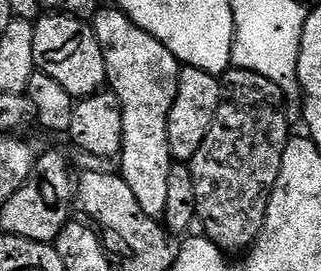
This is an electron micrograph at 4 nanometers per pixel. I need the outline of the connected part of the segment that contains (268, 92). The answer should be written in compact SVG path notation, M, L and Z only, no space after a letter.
M232 67L222 74L221 84L223 87L221 103L217 107L217 115L213 115L209 135L205 135L201 151L193 155L189 164L193 175L193 188L197 190L195 215L204 224L205 236L218 249L231 254L238 249L250 250L263 229L271 192L277 183L281 159L285 155L285 147L289 140L289 132L287 133L289 109L277 83L265 79L265 75Z

